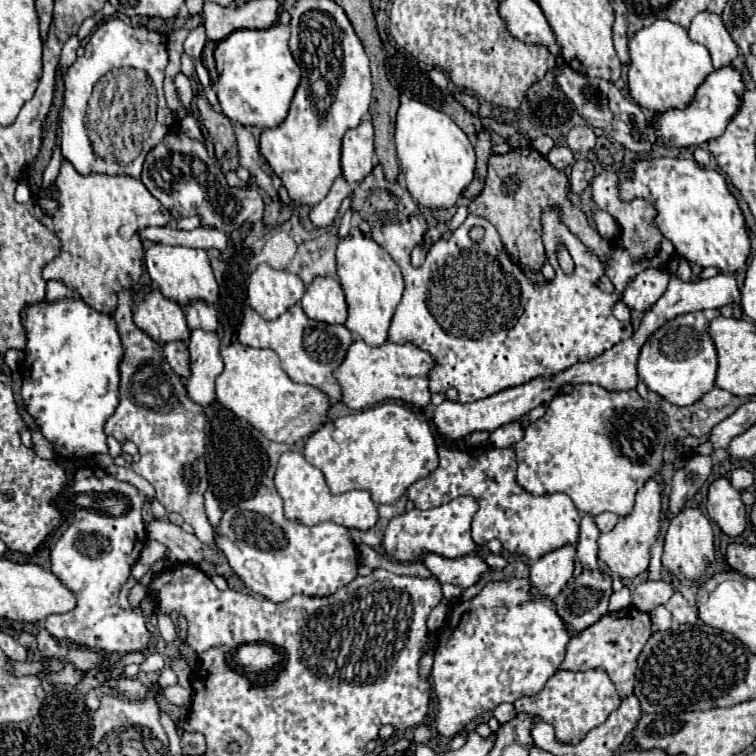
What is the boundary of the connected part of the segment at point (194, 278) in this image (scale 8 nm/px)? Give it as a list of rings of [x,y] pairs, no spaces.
[[[151,244],[145,250],[145,268],[147,268],[151,280],[161,290],[161,294],[181,306],[189,304],[191,300],[199,300],[199,298],[205,300],[207,304],[213,304],[217,300],[219,288],[217,288],[213,270],[209,266],[207,250],[169,246],[169,244]]]

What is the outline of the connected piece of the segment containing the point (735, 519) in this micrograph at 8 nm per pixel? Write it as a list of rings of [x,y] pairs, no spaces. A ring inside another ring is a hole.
[[[719,478],[711,484],[707,512],[709,518],[723,530],[723,534],[731,538],[741,536],[747,526],[747,510],[741,502],[741,494],[725,478]]]

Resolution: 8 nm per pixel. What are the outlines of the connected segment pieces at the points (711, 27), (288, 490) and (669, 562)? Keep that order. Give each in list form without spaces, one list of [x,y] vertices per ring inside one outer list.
[[[697,14],[689,26],[689,38],[697,44],[703,44],[709,50],[715,70],[729,66],[731,60],[739,56],[737,44],[733,42],[733,38],[729,38],[729,32],[725,30],[725,24],[719,14]]]
[[[285,452],[279,458],[279,466],[275,472],[275,488],[279,496],[285,502],[285,516],[289,520],[297,520],[305,526],[315,526],[321,522],[333,522],[341,524],[345,528],[357,528],[357,530],[371,530],[379,518],[377,504],[371,498],[369,490],[351,490],[345,494],[331,494],[331,490],[325,484],[325,476],[319,468],[311,466],[301,452]]]
[[[687,508],[681,510],[669,524],[665,534],[665,550],[663,550],[663,566],[673,572],[675,576],[683,576],[689,582],[699,582],[705,574],[707,566],[715,560],[715,548],[713,548],[713,530],[709,520],[697,510]]]

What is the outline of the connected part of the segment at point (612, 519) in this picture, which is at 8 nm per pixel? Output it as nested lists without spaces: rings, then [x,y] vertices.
[[[603,512],[603,514],[595,516],[595,522],[597,522],[597,526],[599,526],[601,532],[609,532],[619,522],[619,516],[617,514],[611,514],[611,512]]]

